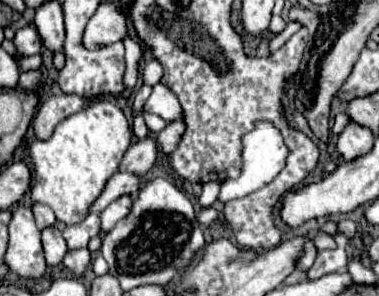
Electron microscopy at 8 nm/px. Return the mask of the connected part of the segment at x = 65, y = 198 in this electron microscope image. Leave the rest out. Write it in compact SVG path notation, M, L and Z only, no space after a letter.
M94 101L80 113L58 123L48 141L34 141L30 155L34 163L32 199L48 205L64 225L78 225L86 219L90 205L104 191L108 179L118 173L124 153L132 143L132 129L120 107L110 101Z

